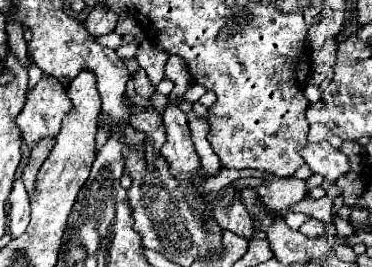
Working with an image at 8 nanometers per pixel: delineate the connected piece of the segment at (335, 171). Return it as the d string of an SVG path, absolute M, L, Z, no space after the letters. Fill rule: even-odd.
M328 141L308 143L300 155L304 157L306 165L310 165L314 173L320 173L328 183L336 183L340 177L350 173L350 159Z

